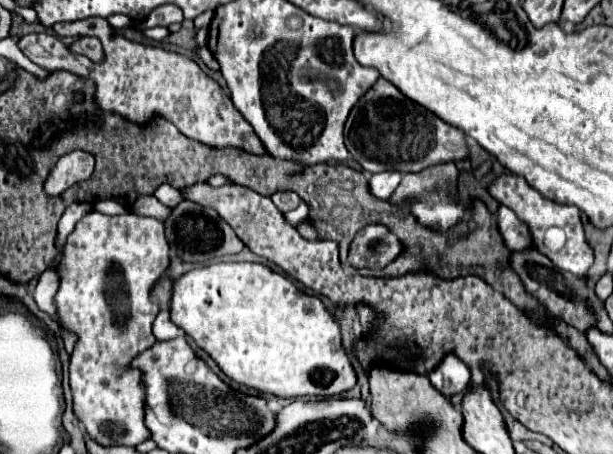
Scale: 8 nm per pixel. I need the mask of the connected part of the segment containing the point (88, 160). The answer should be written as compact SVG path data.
M74 150L58 160L58 164L52 168L44 190L50 196L58 196L64 190L68 190L72 184L88 180L94 170L94 158L92 154L83 150Z

